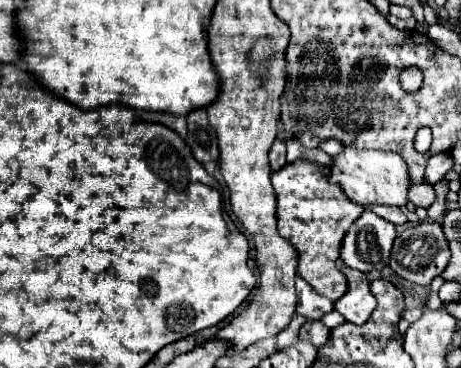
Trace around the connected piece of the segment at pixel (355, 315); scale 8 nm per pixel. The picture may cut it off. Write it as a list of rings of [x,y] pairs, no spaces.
[[[342,259],[336,261],[338,269],[346,275],[348,279],[348,291],[344,297],[340,297],[334,303],[334,309],[346,317],[346,321],[354,325],[364,325],[372,311],[376,309],[376,297],[370,293],[370,281],[362,271],[354,271],[342,263]]]

